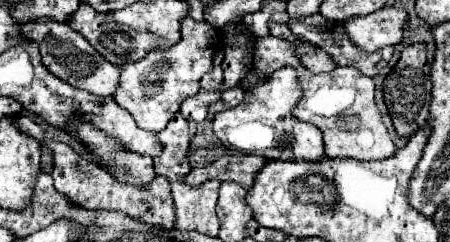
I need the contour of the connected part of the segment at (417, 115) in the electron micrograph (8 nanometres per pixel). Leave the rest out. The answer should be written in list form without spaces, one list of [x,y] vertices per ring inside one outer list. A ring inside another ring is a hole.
[[[417,42],[403,48],[399,62],[383,80],[383,96],[385,96],[387,108],[391,112],[391,118],[399,136],[409,138],[417,130],[417,126],[421,128],[423,124],[423,110],[427,110],[431,104],[431,76],[429,74],[431,74],[431,66],[427,62],[427,46]]]

